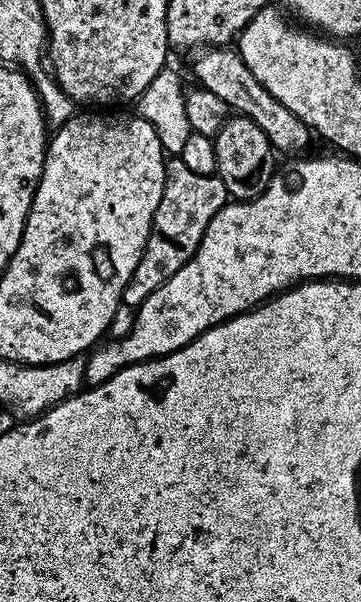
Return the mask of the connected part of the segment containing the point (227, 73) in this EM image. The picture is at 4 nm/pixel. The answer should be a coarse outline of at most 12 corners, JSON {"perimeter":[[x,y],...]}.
{"perimeter":[[201,49],[192,74],[254,120],[281,155],[314,139],[246,68],[239,49]]}

